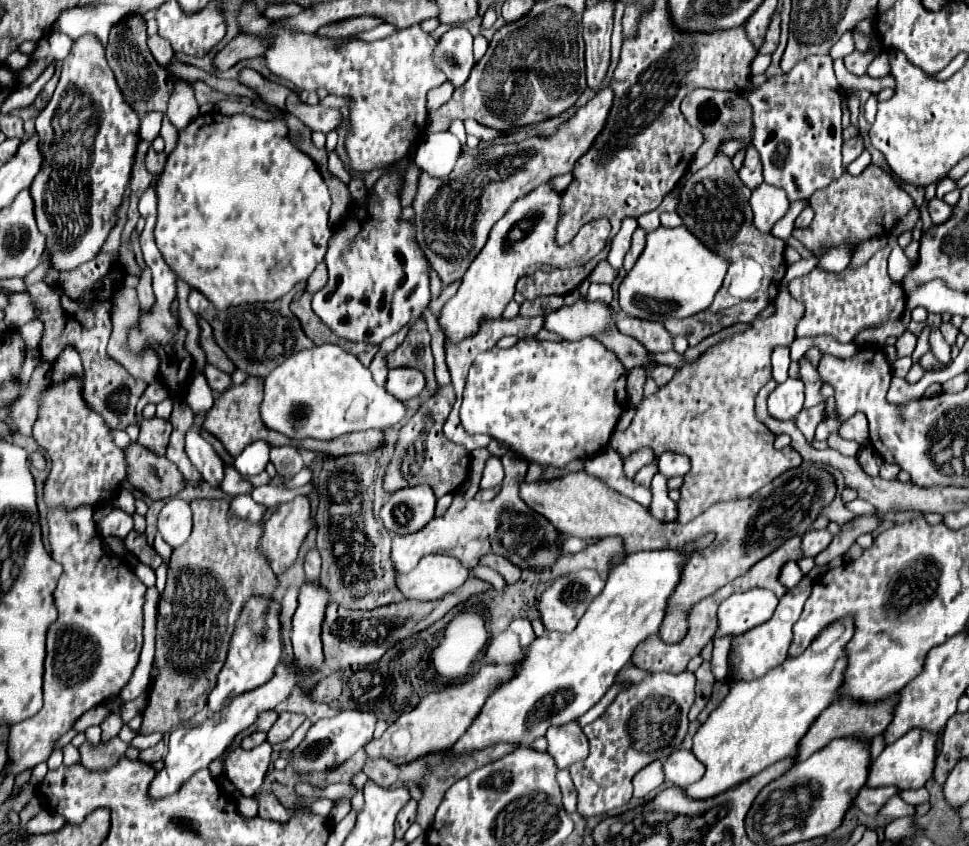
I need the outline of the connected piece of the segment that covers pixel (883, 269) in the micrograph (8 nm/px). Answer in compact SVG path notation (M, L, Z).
M891 247L877 251L863 267L845 267L839 273L815 267L811 273L797 277L789 283L789 293L805 305L805 315L797 325L797 337L831 335L841 343L851 343L851 339L865 327L879 325L889 319L901 319L905 311L903 289L895 287L887 279L887 257Z

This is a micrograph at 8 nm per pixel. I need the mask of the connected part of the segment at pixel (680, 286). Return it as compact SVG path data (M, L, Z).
M659 227L647 235L645 251L619 287L621 309L625 315L649 321L691 317L713 303L727 267L729 261L705 247L687 227Z

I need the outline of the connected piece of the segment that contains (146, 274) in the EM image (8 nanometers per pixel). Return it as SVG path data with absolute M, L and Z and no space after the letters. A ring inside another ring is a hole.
M148 266L143 268L143 273L140 275L139 284L136 291L141 309L143 311L148 311L154 303L153 289L151 284L151 270Z

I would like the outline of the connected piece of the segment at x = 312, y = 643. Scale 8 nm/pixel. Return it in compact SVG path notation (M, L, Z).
M303 583L299 589L299 605L293 615L291 643L297 663L303 667L321 669L323 645L321 645L321 625L325 619L325 609L329 605L329 591L319 583Z

